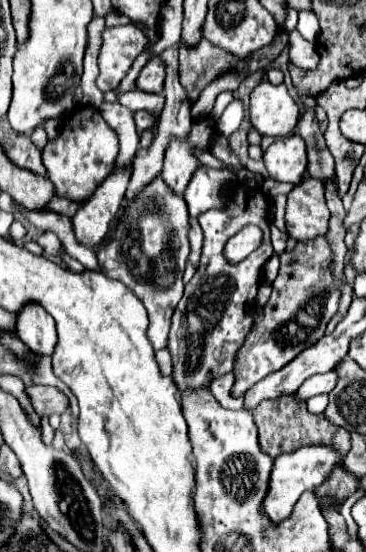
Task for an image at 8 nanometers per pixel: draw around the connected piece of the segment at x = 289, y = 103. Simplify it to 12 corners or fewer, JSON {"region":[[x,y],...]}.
{"region":[[259,83],[251,93],[253,127],[289,135],[299,107],[285,85]]}

